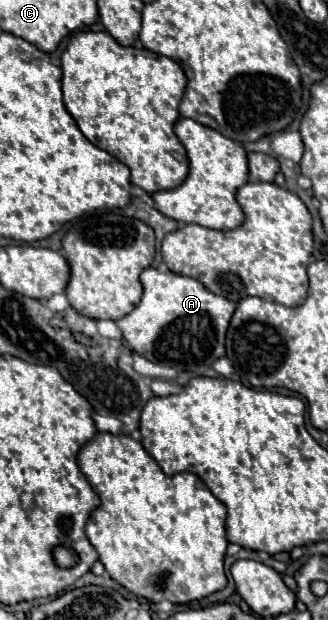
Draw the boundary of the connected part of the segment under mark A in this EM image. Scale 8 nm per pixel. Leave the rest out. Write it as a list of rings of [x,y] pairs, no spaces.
[[[148,267],[142,271],[140,281],[144,287],[140,305],[116,321],[134,353],[196,375],[202,375],[216,359],[224,357],[224,337],[236,303],[214,295],[202,281],[172,271]]]

